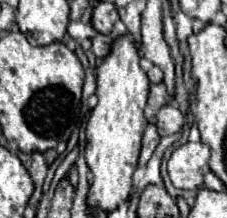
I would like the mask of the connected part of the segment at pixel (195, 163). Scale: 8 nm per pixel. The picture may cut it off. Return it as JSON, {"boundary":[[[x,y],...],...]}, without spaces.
{"boundary":[[[187,142],[173,150],[167,168],[175,188],[197,190],[203,184],[203,170],[209,162],[209,148],[201,142]]]}

